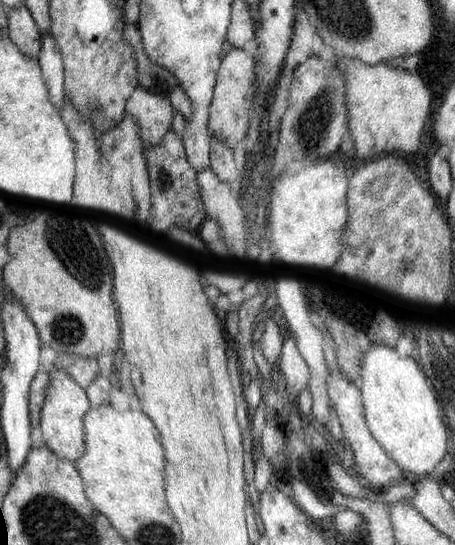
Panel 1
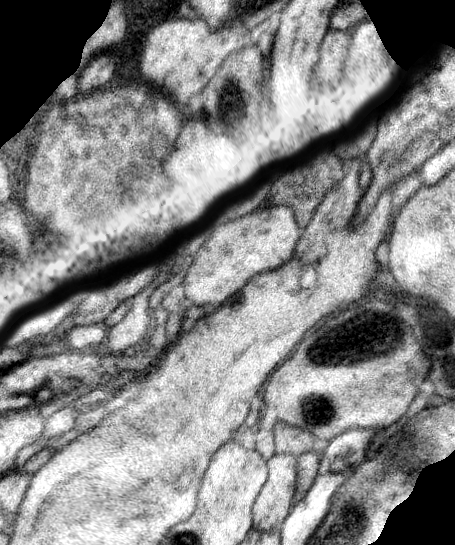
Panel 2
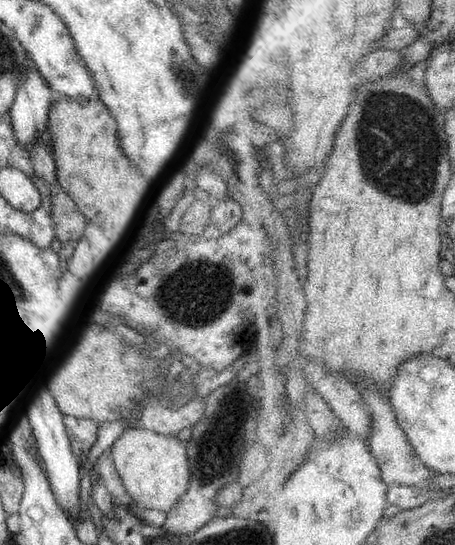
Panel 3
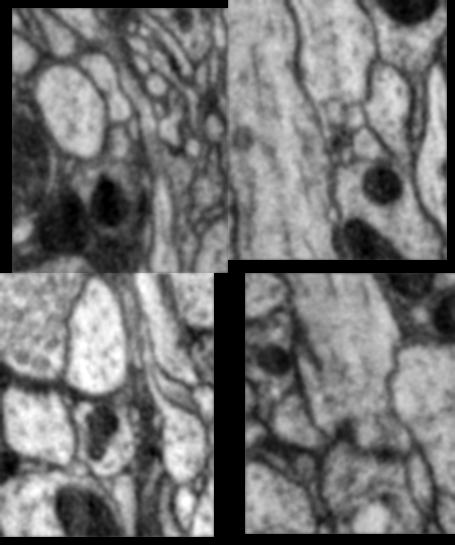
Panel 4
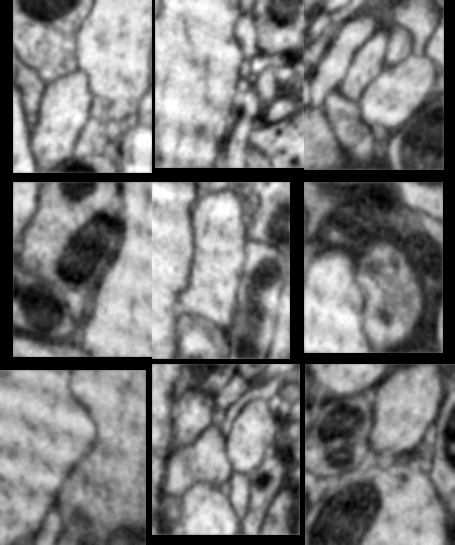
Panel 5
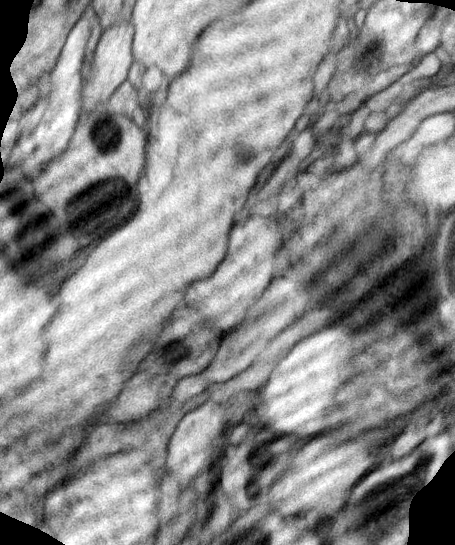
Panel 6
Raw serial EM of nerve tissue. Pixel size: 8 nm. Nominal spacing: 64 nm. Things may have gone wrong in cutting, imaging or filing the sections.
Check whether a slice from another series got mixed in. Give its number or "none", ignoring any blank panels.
3

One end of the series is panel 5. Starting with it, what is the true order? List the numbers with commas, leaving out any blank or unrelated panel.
5, 6, 4, 1, 2

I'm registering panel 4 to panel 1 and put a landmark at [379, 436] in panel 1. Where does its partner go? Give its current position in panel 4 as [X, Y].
[98, 93]

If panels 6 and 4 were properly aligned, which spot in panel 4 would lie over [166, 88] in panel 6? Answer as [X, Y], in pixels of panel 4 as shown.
[318, 114]

